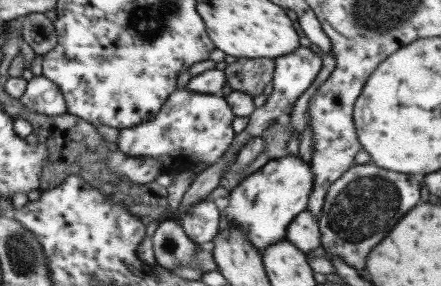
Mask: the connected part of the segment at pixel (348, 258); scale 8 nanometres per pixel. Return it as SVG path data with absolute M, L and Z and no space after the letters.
M372 164L352 165L327 187L317 216L320 246L348 266L362 268L366 254L388 234L388 230L420 200L418 178L394 174Z

